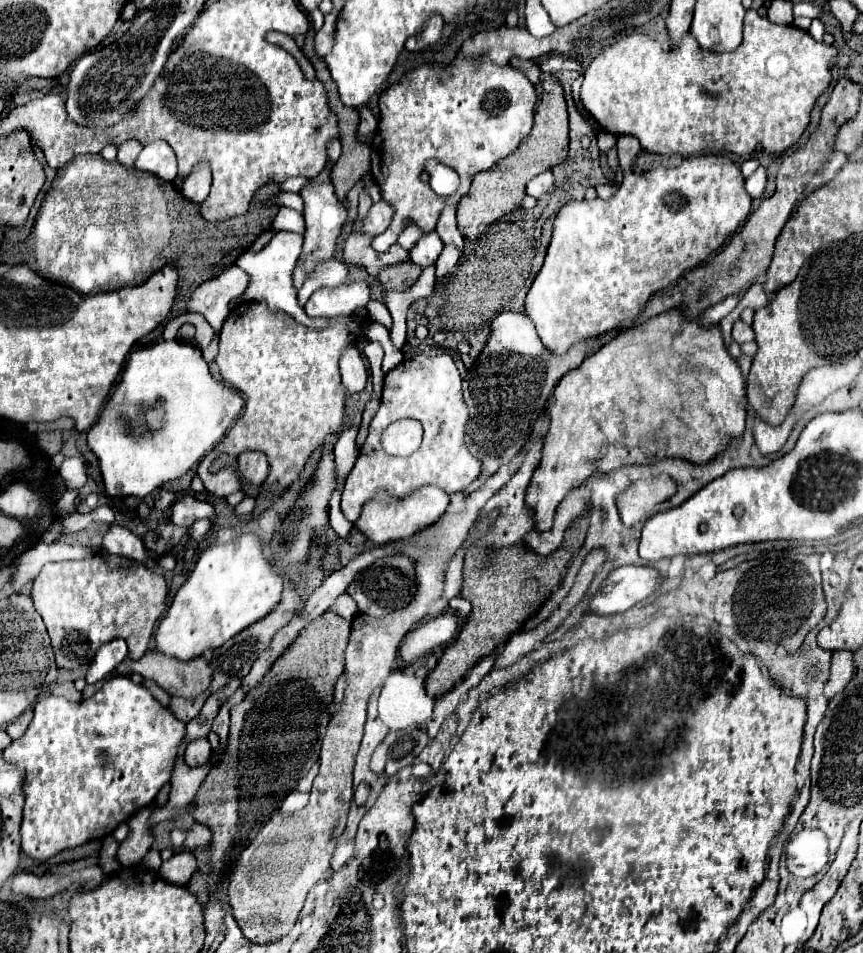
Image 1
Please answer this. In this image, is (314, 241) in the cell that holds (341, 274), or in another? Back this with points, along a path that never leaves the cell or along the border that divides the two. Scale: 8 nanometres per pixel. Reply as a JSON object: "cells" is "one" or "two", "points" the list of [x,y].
{"cells":"two","points":[[303,286],[306,282],[307,274],[312,271],[313,266],[334,258]]}

